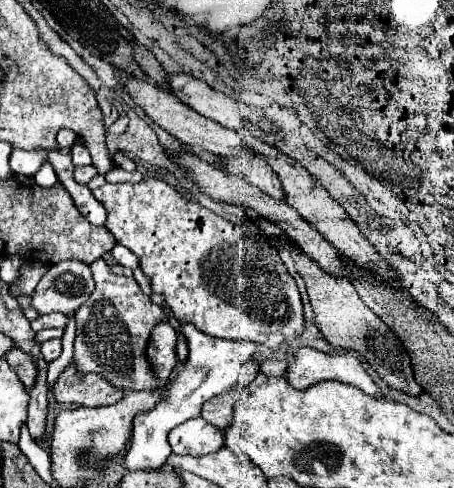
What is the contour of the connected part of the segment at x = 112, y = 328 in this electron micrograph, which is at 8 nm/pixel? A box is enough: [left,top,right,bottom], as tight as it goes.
[74,259,166,391]

